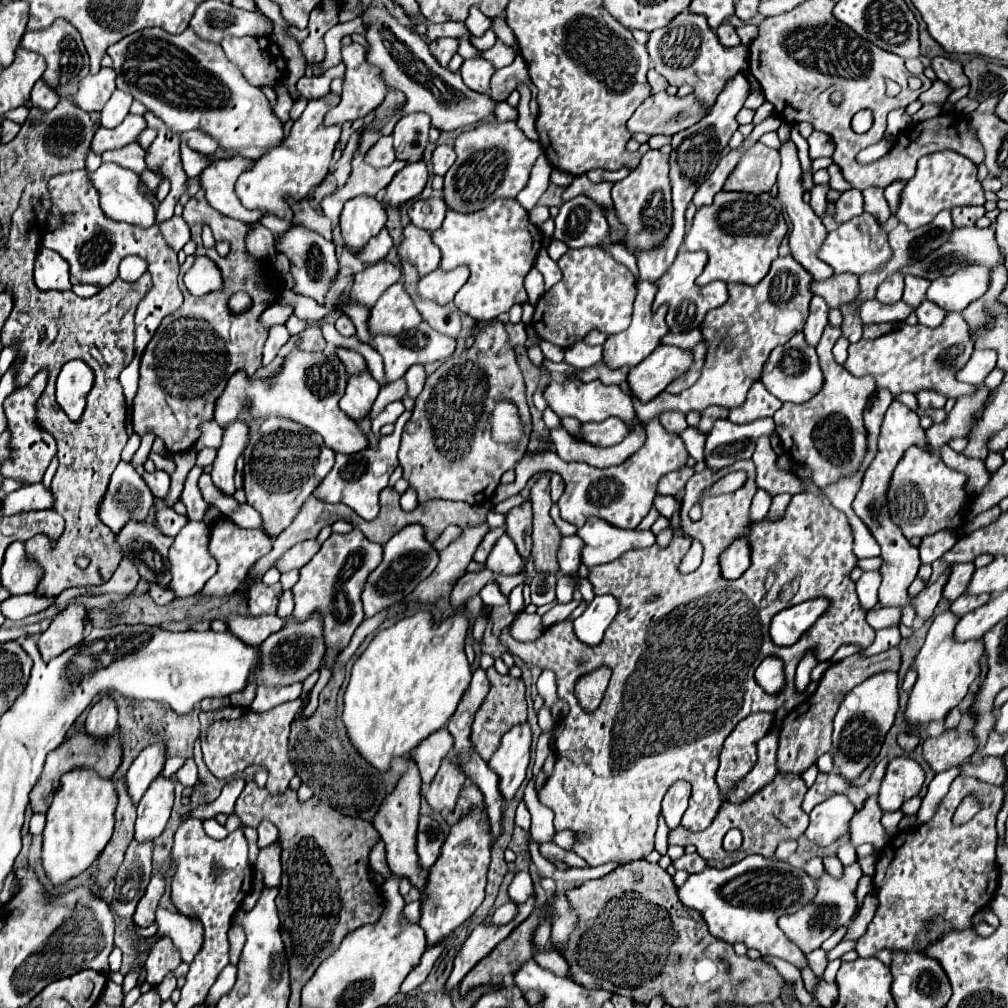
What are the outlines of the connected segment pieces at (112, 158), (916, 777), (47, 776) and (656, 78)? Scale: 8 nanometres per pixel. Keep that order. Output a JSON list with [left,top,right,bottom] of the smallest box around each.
[[102,142,147,175],[878,757,924,811],[32,733,122,813],[646,69,668,93]]

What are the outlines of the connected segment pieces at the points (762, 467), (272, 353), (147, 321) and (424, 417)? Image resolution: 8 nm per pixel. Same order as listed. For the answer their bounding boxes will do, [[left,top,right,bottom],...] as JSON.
[[754,437,804,495],[262,325,290,365],[42,169,184,357],[398,319,530,505]]

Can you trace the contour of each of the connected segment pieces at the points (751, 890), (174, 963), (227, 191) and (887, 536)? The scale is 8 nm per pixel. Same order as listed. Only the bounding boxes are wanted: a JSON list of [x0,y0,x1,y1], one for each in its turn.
[[678,855,816,971],[144,937,182,985],[200,157,264,223],[854,401,946,619]]

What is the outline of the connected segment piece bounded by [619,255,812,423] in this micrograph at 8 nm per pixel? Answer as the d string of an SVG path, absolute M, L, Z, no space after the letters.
M792 255L778 257L772 263L770 273L756 287L750 287L744 283L728 283L730 299L722 307L712 309L700 323L704 341L708 341L708 355L702 369L702 377L690 389L678 395L663 391L658 397L642 403L632 394L627 382L619 385L622 391L631 396L639 421L648 423L666 411L680 411L688 415L690 411L702 413L710 405L720 405L726 409L740 407L746 399L750 385L754 383L754 379L760 377L762 365L768 359L770 351L776 345L784 345L784 341L790 339L790 335L774 333L776 313L784 309L794 309L791 314L791 323L796 326L803 323L802 315L808 317L808 305L812 299L810 283L812 283L812 275L808 275L808 271L804 271L804 267L800 267L800 263L792 259Z

